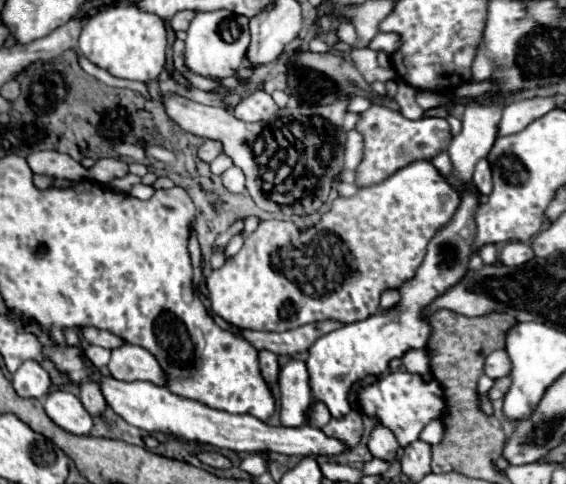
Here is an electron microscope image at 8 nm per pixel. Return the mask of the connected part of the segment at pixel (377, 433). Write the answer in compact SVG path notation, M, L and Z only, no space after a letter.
M378 424L368 438L368 448L372 452L372 456L382 458L382 460L392 460L396 456L398 450L398 440L394 436L394 432L382 424Z

